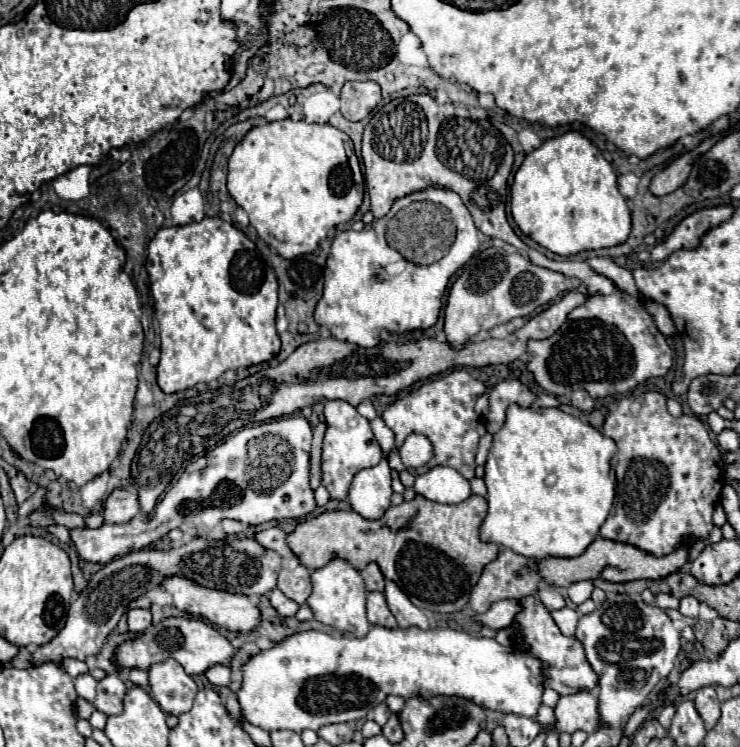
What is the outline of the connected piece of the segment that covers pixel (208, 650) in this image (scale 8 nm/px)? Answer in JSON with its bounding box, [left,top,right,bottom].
[113,617,237,675]

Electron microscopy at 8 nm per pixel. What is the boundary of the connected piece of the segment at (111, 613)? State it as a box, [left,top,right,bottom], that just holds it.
[33,539,281,663]

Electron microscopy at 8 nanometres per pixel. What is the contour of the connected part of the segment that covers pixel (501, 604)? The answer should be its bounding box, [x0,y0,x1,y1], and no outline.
[475,599,521,629]

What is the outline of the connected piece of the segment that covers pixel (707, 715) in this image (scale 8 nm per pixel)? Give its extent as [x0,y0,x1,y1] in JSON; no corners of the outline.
[695,687,721,729]

